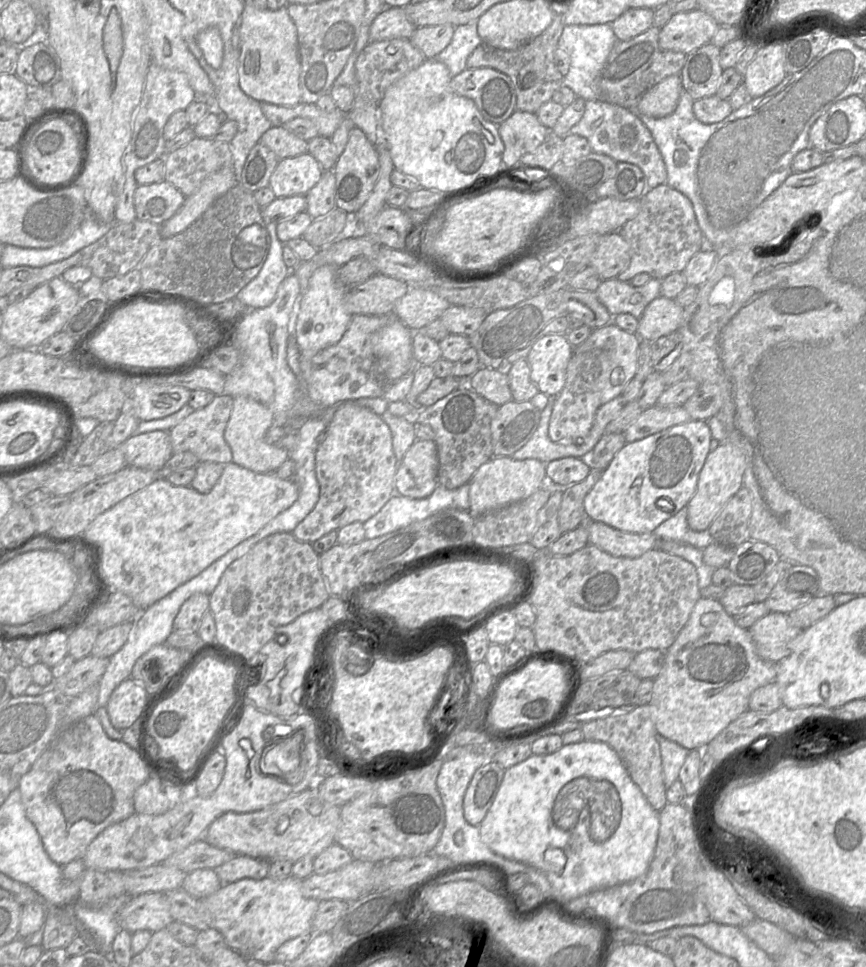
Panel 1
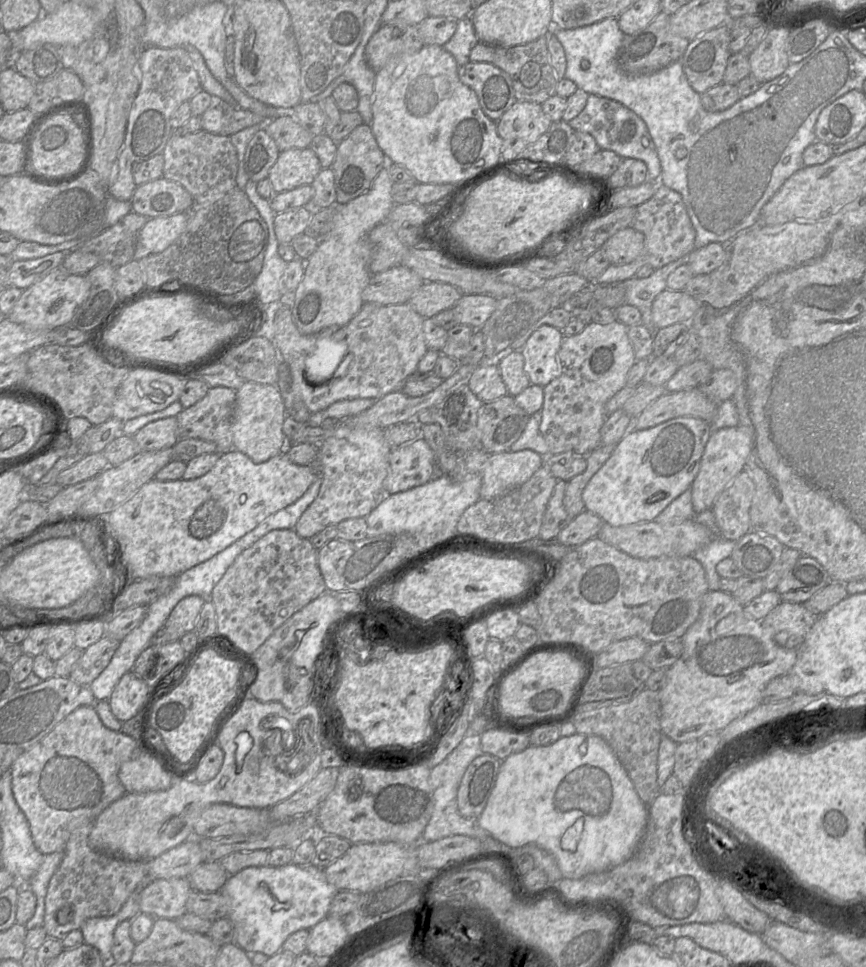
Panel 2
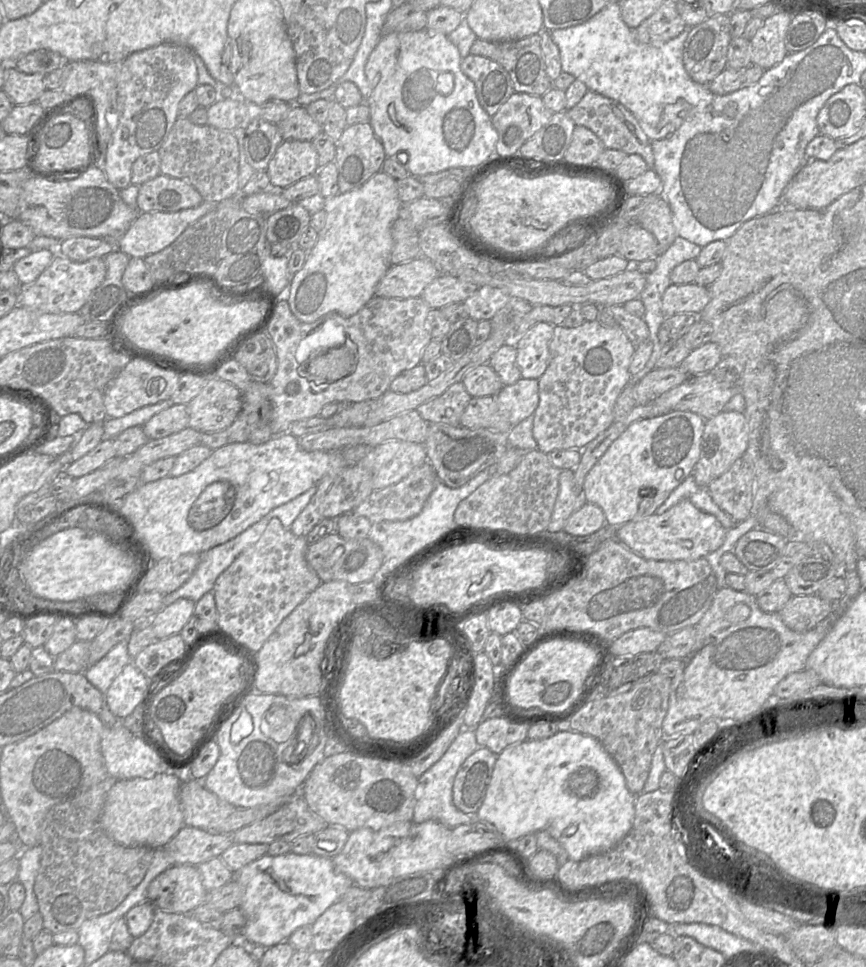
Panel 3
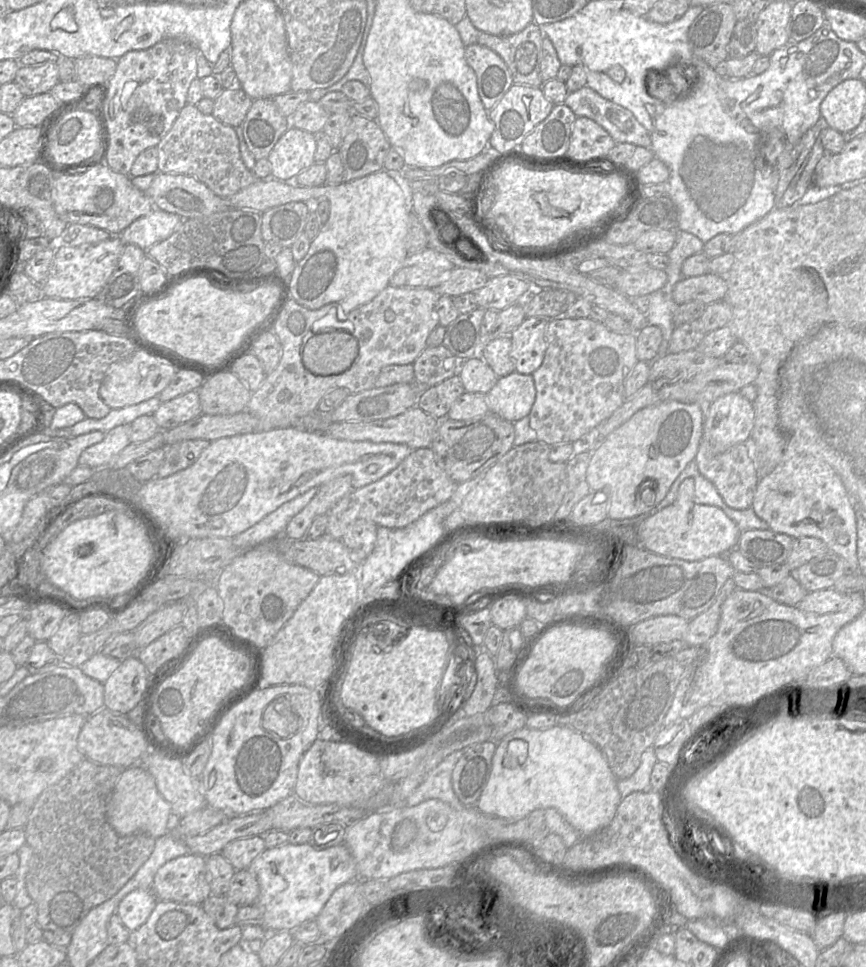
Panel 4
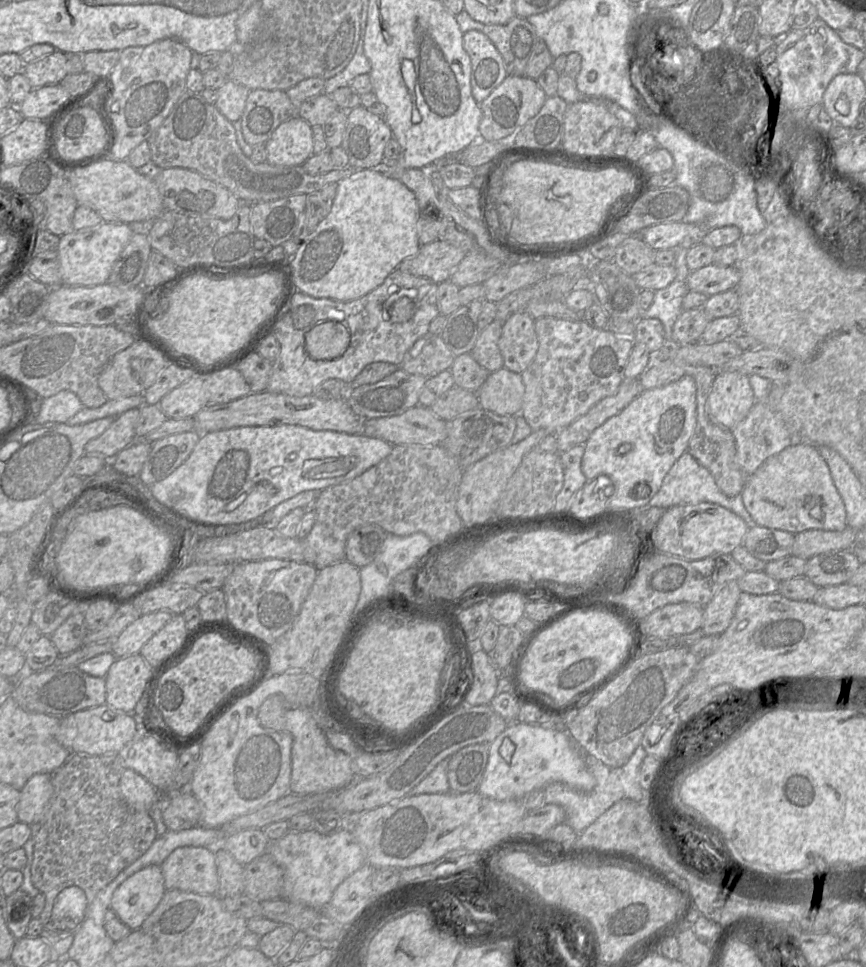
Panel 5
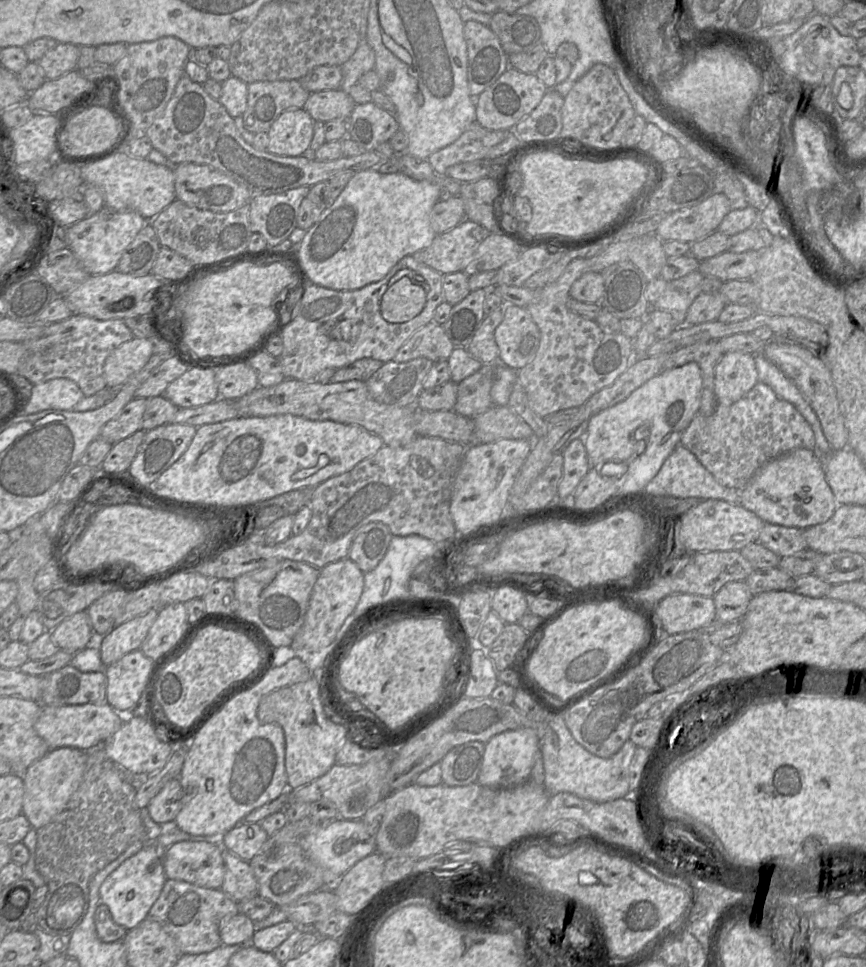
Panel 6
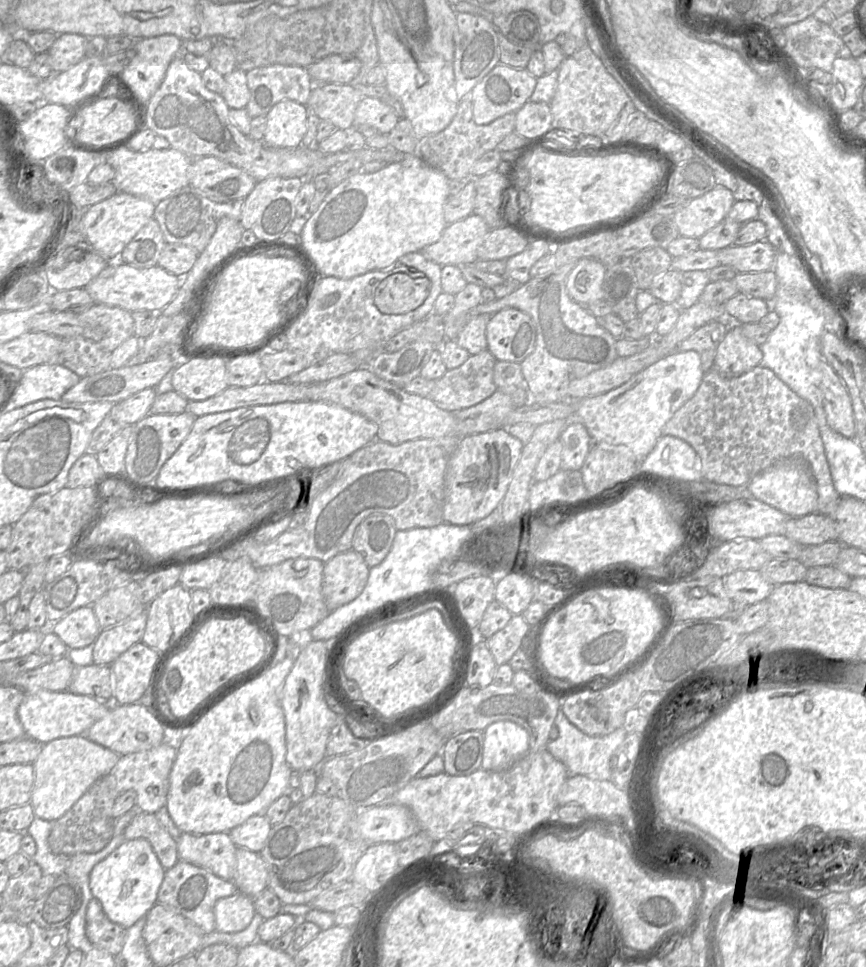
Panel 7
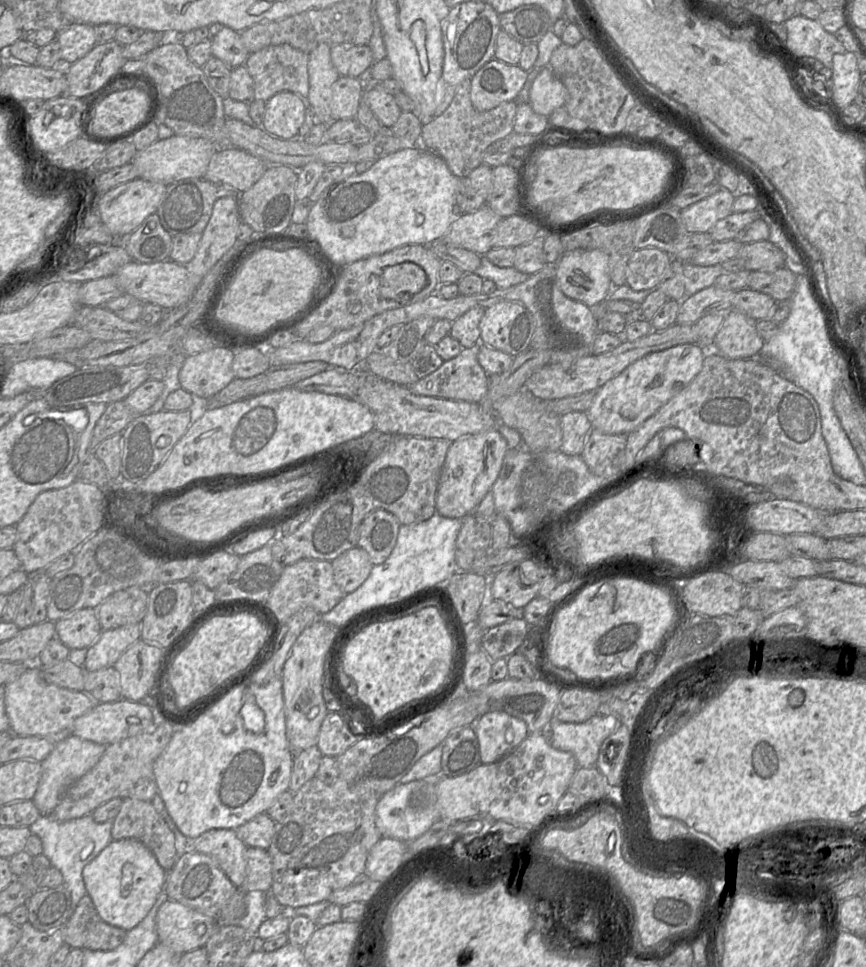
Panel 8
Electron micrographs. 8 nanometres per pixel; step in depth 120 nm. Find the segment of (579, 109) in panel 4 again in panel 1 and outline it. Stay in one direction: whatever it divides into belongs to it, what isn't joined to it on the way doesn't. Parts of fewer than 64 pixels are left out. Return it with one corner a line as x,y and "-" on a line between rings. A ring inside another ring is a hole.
587,100
582,118
569,133
586,138
592,152
639,167
645,175
648,189
666,183
667,170
658,146
649,129
630,110
606,101

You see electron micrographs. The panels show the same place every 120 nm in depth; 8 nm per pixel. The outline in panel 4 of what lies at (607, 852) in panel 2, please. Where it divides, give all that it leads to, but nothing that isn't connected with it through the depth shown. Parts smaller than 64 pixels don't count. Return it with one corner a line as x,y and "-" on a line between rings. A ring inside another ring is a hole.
556,725
546,730
523,727
497,742
487,783
475,808
487,816
520,820
536,809
555,808
582,837
591,836
610,824
622,800
618,779
602,751
590,738
571,725

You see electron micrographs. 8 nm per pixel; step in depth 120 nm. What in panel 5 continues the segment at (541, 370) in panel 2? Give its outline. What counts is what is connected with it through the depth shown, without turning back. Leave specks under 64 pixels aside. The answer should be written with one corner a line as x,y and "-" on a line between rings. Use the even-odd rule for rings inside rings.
524,312
509,316
502,324
498,346
503,357
503,367
521,374
534,360
539,342
535,319

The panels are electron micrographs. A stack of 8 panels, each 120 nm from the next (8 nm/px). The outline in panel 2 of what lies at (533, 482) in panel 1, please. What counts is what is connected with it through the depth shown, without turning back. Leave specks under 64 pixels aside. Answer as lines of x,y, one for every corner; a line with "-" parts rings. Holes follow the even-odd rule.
526,449
490,454
481,469
480,498
492,500
519,487
544,464
538,453

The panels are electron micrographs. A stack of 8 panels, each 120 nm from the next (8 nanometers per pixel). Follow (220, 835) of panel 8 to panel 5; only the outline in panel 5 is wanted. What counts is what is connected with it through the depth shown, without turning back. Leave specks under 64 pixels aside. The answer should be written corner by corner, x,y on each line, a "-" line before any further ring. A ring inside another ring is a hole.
206,846
178,847
161,864
166,890
217,895
216,855

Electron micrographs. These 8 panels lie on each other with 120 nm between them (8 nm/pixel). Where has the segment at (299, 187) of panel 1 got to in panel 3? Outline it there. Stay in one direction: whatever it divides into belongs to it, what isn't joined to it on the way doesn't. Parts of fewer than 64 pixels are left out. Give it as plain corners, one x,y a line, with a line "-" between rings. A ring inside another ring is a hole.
284,140
269,161
267,174
273,190
283,190
298,180
316,175
317,151
311,141

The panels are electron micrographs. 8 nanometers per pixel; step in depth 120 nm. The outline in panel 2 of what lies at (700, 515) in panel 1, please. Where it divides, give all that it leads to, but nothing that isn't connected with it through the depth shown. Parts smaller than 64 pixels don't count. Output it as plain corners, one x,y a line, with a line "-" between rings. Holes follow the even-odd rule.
740,426
712,431
701,459
700,468
691,485
692,507
696,513
711,509
719,494
746,469
754,438
754,428

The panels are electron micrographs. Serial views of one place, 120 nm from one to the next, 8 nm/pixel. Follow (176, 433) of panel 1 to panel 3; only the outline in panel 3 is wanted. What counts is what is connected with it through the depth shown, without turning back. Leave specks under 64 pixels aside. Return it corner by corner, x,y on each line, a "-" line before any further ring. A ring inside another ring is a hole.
210,378
200,393
187,404
189,427
214,433
229,427
242,410
243,393
233,384

